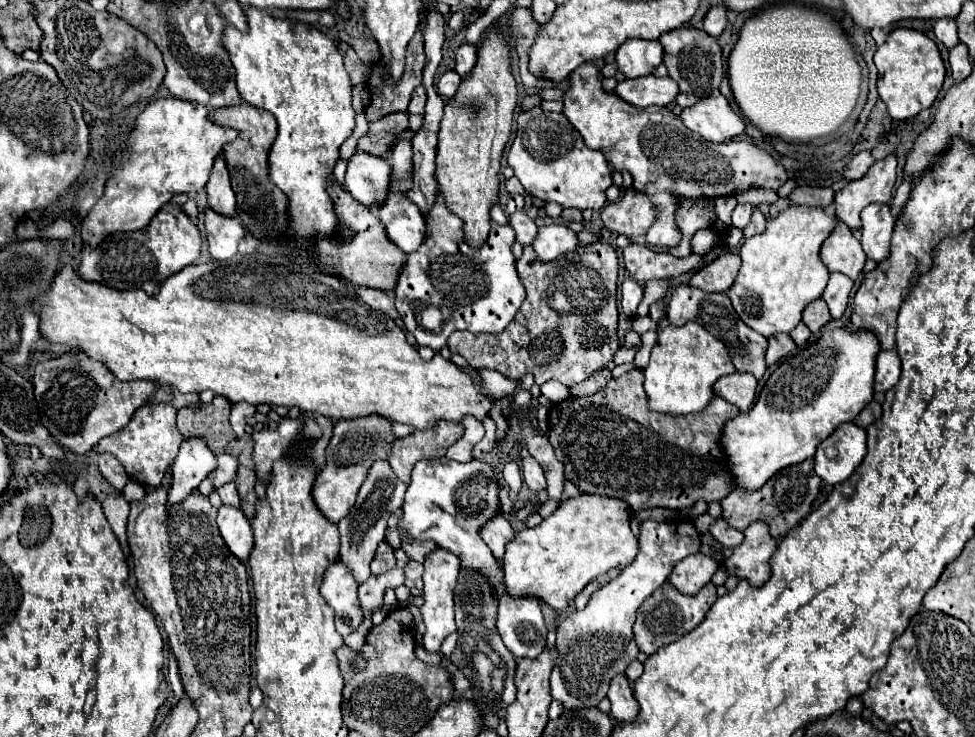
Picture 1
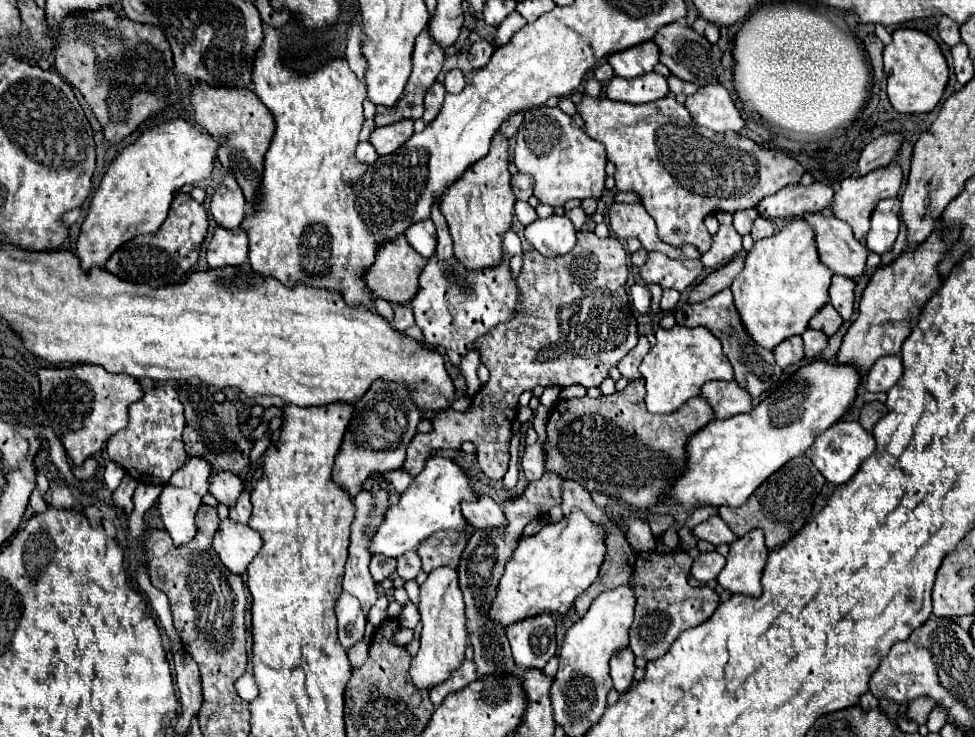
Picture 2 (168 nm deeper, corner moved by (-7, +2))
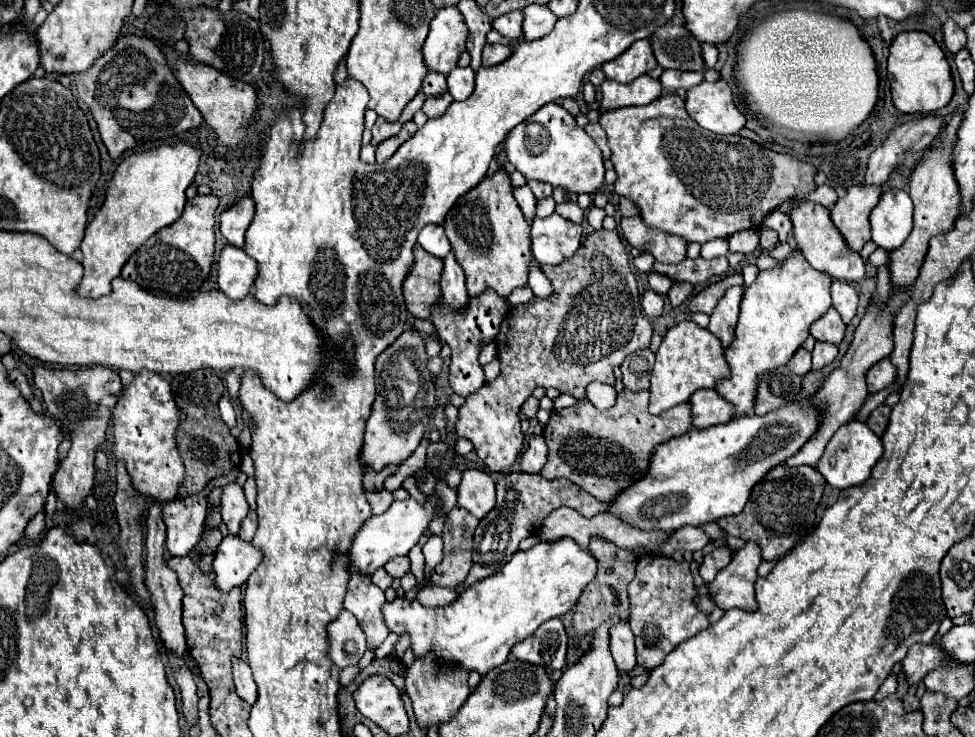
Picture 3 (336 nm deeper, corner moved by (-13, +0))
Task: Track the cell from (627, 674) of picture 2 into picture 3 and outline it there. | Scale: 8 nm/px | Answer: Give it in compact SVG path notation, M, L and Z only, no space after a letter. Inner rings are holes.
M628 619L610 627L610 651L620 671L630 671L636 667L636 649L634 649L634 635L628 627Z

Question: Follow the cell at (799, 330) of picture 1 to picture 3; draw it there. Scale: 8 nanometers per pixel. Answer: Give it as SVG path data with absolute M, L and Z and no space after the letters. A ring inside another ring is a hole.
M816 343L812 351L812 371L818 371L838 357L838 347L832 343Z

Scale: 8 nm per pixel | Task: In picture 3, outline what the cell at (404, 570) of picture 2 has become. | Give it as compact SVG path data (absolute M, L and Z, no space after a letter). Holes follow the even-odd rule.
M408 557L392 559L392 561L388 561L388 563L384 565L384 569L386 569L386 573L388 573L390 577L398 579L398 577L402 577L404 573L408 573L408 571L410 571L410 559L408 559Z

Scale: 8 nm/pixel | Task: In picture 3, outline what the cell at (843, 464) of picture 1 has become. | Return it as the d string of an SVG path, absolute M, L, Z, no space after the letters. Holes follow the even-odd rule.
M852 421L852 423L842 425L836 431L836 435L830 439L816 469L824 475L824 479L832 487L848 489L848 487L864 483L870 477L870 471L876 465L876 461L882 457L882 451L884 451L882 441L868 429L868 425L860 423L860 421Z

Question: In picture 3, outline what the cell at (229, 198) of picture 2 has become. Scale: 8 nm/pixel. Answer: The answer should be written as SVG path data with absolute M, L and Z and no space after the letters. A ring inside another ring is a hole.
M242 197L234 207L220 215L220 233L234 247L244 247L244 233L254 217L254 201L250 197Z

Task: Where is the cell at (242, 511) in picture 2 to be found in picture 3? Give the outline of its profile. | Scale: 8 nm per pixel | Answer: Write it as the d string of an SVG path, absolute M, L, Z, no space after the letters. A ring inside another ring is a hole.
M250 511L248 517L242 521L242 527L240 527L240 533L238 537L242 537L244 541L252 541L254 533L256 533L256 527L258 527L258 521L256 521L256 513Z

